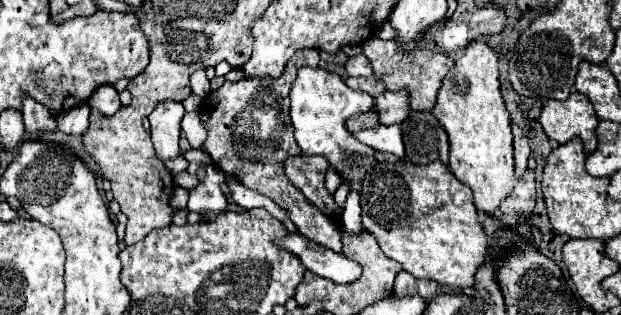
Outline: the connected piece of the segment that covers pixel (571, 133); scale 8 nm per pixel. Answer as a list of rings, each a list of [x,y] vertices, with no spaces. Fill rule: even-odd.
[[[580,92],[570,94],[566,100],[548,100],[540,114],[540,124],[552,140],[564,144],[578,136],[584,142],[586,154],[594,152],[598,144],[598,122],[592,102]]]

